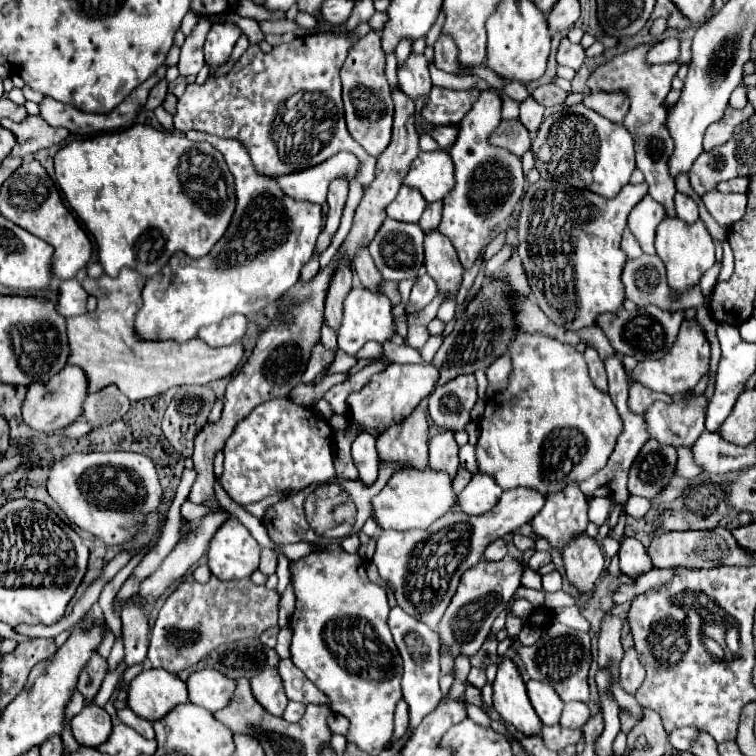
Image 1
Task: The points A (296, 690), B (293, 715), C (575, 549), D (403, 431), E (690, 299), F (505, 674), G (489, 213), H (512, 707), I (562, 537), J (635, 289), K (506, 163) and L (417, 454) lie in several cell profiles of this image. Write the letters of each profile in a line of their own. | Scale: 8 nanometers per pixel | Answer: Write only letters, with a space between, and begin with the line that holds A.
A
B
C
D L
E J
F H
G K
I

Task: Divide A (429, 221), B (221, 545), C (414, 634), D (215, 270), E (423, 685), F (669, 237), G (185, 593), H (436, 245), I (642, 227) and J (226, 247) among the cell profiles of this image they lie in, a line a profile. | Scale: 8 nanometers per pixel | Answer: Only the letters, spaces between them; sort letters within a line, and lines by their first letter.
A
B
C E
D J
F
G
H
I

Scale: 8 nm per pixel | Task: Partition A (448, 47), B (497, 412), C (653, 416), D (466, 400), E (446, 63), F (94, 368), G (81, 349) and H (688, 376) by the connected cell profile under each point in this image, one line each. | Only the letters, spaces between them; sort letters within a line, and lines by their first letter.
A E
B
C
D
F G
H

